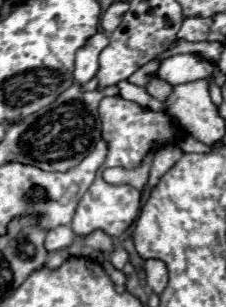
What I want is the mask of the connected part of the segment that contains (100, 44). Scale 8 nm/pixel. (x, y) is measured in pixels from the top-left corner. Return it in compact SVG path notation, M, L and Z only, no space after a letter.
M96 33L94 37L90 37L90 41L86 41L86 45L82 49L78 49L76 53L76 69L74 69L74 81L84 85L88 83L96 71L98 71L98 55L102 53L102 49L108 45L108 37L106 33Z

